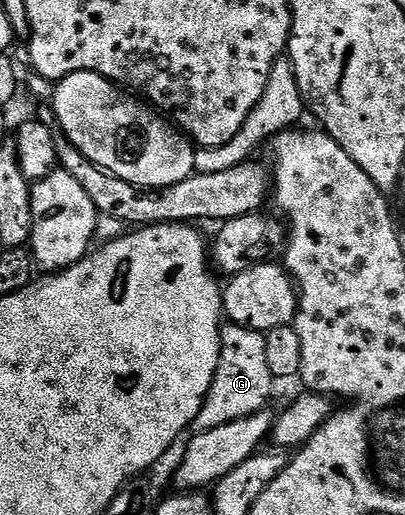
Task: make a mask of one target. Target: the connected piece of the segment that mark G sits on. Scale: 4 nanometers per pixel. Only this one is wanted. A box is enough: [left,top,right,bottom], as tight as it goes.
[192,321,275,434]

